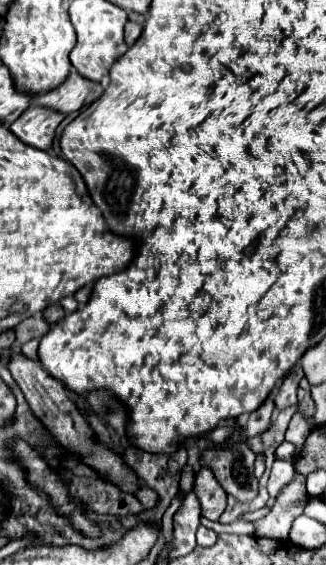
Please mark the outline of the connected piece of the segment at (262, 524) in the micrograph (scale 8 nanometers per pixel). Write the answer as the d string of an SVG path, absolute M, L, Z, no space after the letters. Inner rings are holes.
M295 474L291 486L287 486L287 490L281 492L271 512L255 522L257 536L287 540L291 522L303 512L305 498L307 498L305 478L301 474Z

